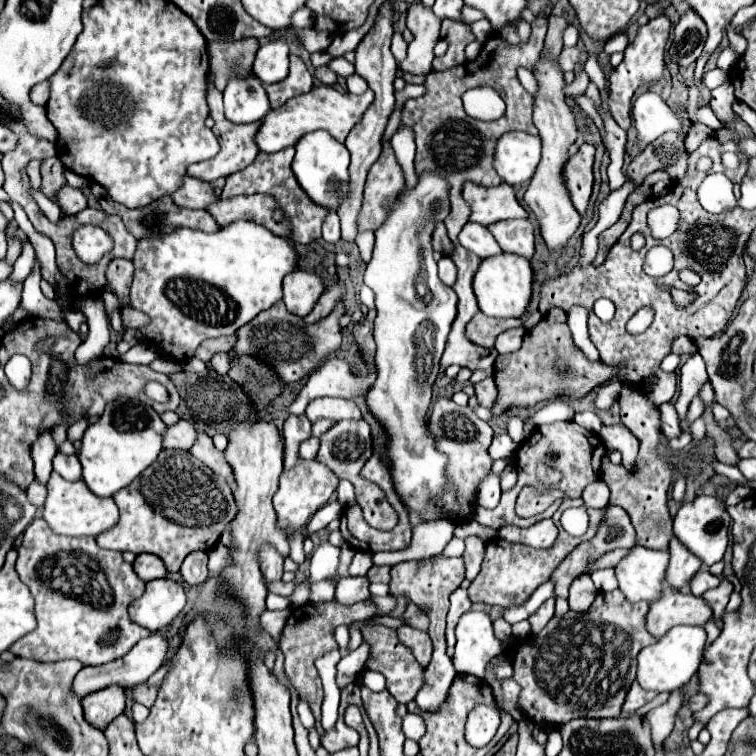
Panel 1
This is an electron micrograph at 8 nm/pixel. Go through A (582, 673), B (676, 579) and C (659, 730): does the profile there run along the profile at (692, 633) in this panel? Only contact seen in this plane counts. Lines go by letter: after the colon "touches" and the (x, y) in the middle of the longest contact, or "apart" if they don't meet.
A: touches (637, 656)
B: apart
C: touches (677, 687)

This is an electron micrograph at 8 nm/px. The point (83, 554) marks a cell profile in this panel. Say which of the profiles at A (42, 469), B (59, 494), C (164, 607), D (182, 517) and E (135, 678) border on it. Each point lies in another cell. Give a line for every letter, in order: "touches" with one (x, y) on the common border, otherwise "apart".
A: apart
B: touches (63, 534)
C: touches (129, 614)
D: touches (106, 548)
E: touches (121, 656)

